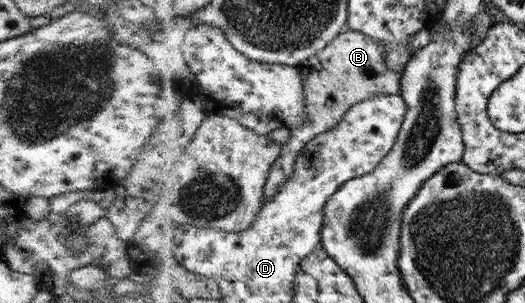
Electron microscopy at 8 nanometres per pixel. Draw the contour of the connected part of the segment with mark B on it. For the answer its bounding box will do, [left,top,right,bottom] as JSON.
[266,32,405,200]

